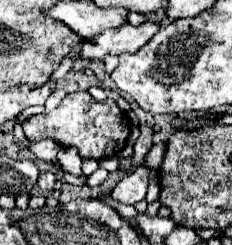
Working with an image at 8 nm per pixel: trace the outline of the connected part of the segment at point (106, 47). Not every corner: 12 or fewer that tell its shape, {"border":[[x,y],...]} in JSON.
{"border":[[160,22],[126,24],[84,42],[82,58],[136,52]]}

